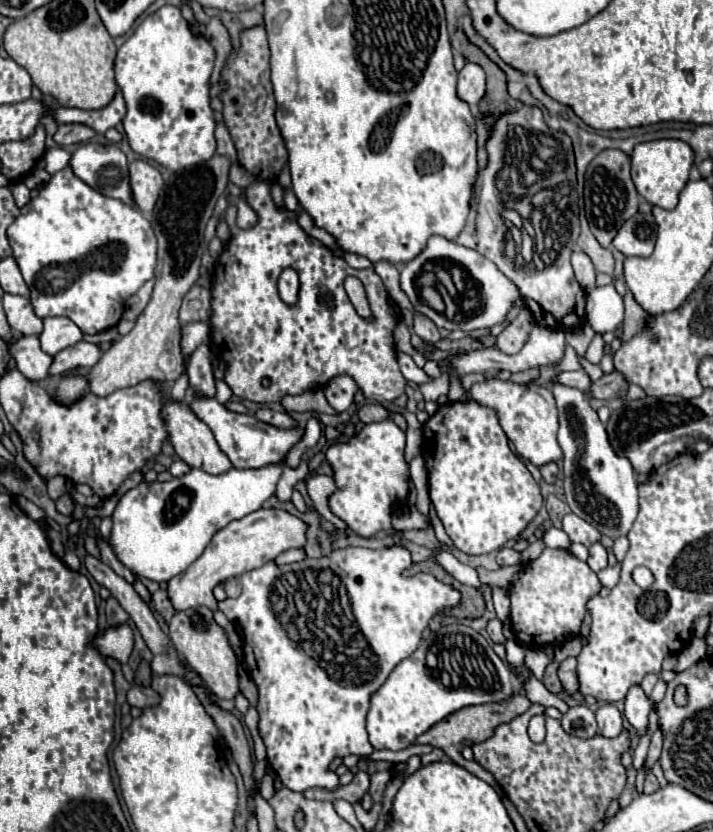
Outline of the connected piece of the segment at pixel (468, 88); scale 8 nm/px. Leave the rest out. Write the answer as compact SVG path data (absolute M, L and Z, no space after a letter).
M466 62L466 66L458 74L458 98L470 106L478 106L478 102L484 98L484 92L484 70L478 64Z

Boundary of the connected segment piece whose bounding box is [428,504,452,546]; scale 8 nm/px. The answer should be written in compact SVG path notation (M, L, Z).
M430 504L430 512L428 512L428 516L430 516L430 522L432 522L432 526L434 526L434 532L436 532L438 540L440 540L442 544L446 544L446 546L452 546L452 542L450 542L450 538L446 536L446 532L444 532L444 526L442 526L440 518L436 516L436 510L432 508L432 504Z

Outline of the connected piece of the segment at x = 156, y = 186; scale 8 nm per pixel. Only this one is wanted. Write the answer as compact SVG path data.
M134 160L130 164L130 186L136 200L136 206L142 212L150 212L158 200L164 180L160 172L144 160Z

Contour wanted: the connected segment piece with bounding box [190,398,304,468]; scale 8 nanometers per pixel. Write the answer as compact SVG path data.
M194 398L190 408L214 432L214 438L216 438L220 450L230 458L234 468L262 468L262 466L270 466L270 464L282 464L282 462L286 462L288 452L304 436L302 428L282 430L282 428L270 426L270 424L264 424L250 414L228 412L214 398Z

